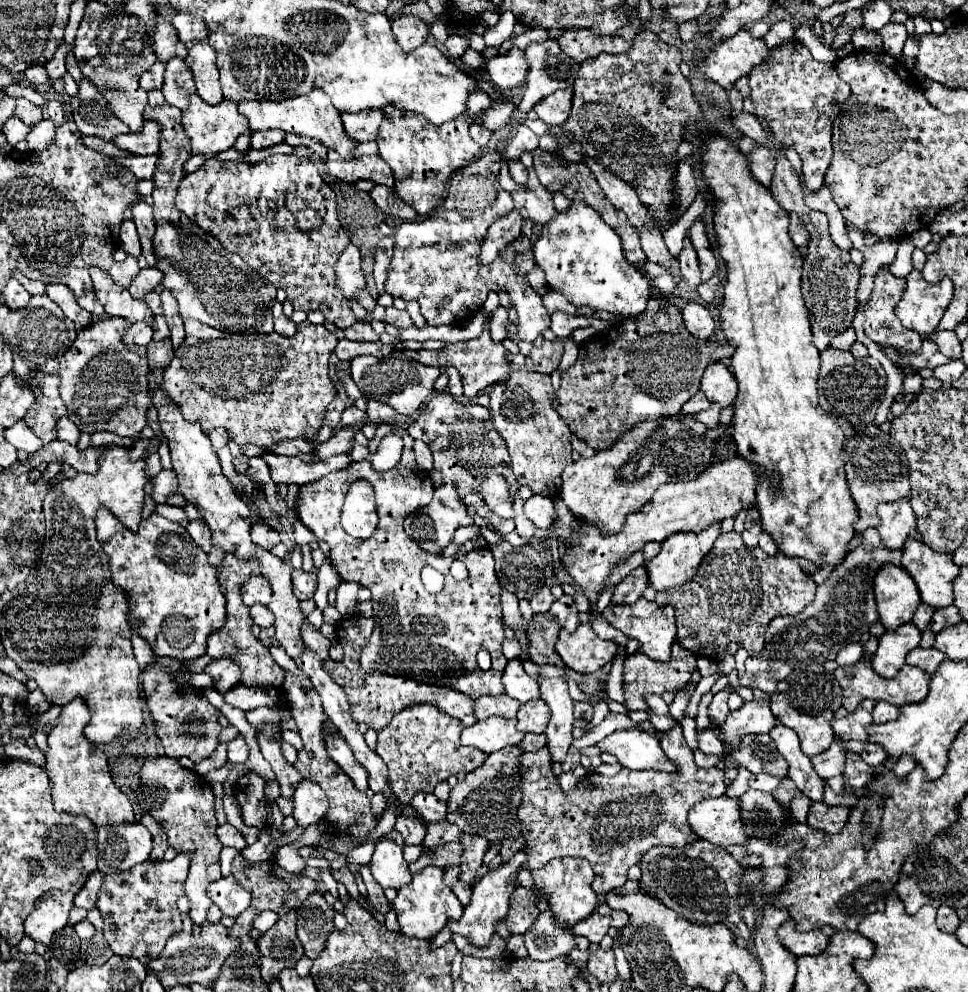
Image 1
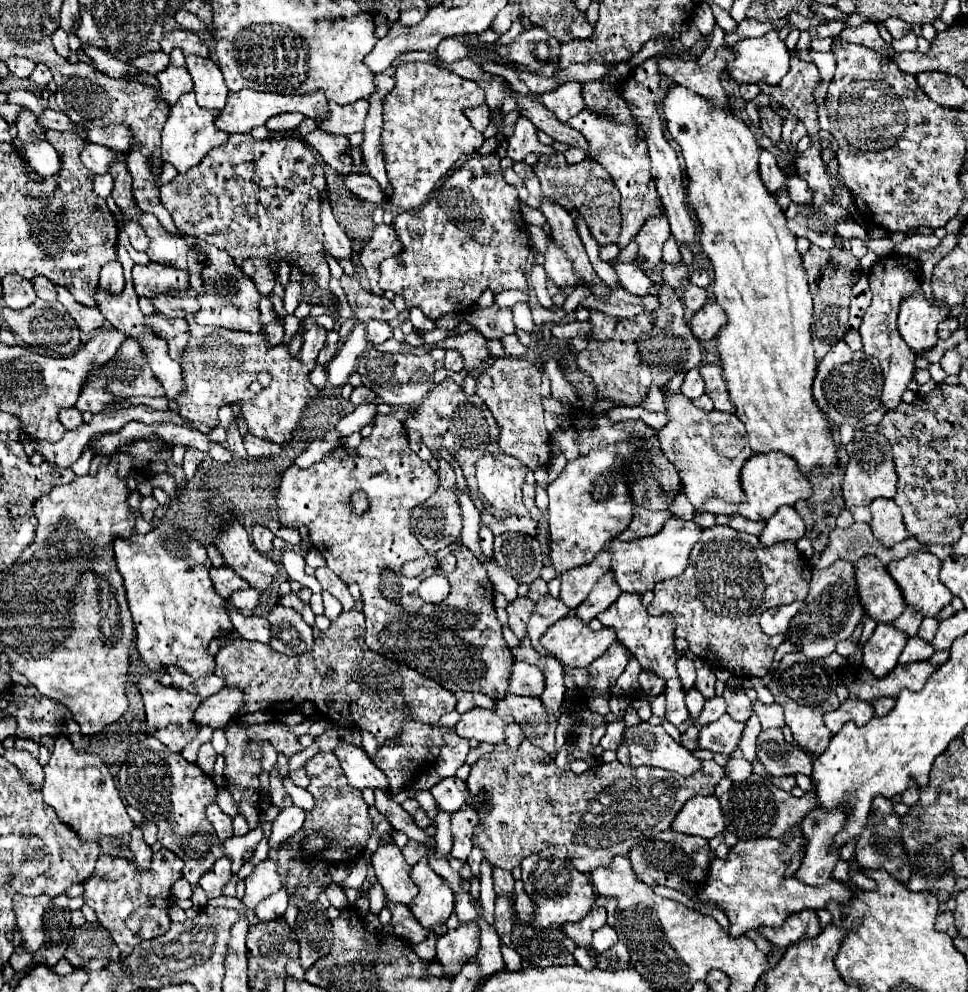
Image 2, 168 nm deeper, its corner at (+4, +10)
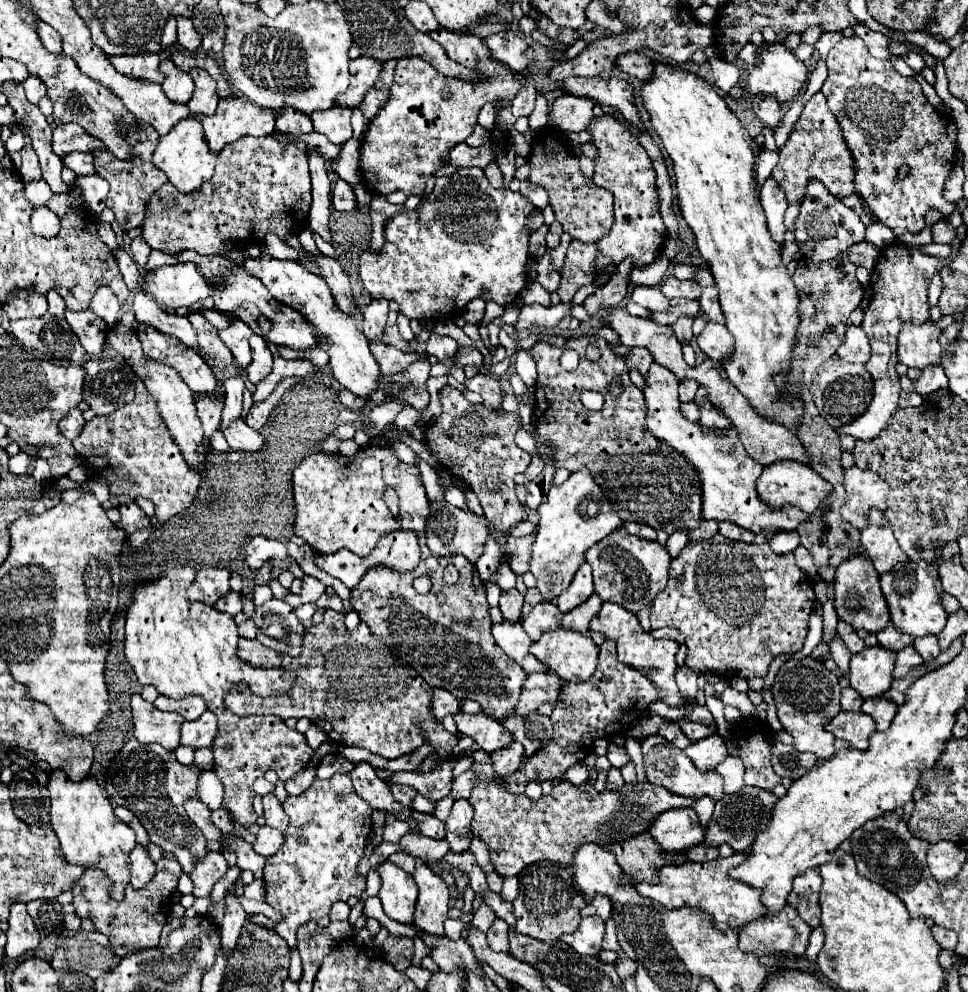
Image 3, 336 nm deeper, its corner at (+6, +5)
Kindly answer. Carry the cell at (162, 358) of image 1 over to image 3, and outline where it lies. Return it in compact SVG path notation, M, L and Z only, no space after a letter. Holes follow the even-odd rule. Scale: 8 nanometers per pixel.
M121 357L89 359L83 367L87 371L85 385L83 385L83 397L97 415L109 415L115 409L119 409L121 405L133 401L133 397L135 397L135 373Z

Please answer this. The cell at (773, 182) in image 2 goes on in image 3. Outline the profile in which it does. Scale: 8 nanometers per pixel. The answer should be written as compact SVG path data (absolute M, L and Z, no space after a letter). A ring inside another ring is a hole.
M773 177L765 179L765 183L761 187L761 205L763 205L765 215L767 215L767 225L769 225L771 237L777 243L783 243L783 239L785 239L783 215L787 209L787 199L781 193L781 187L777 185L777 181Z

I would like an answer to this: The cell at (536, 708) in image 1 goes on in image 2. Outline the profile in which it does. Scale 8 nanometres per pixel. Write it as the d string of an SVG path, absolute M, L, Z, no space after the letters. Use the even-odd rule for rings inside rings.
M509 724L507 726L507 732L505 732L505 744L509 746L509 750L515 750L519 748L519 744L523 742L523 730L519 724Z

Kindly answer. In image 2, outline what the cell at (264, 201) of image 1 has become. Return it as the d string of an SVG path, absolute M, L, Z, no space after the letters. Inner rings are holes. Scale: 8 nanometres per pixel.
M231 134L229 140L227 140L223 146L213 148L213 150L203 158L203 162L201 162L199 166L191 168L191 170L185 172L185 174L177 174L177 178L175 178L173 182L163 184L159 196L161 196L161 204L169 210L171 218L173 218L173 222L175 222L175 226L177 226L177 230L179 230L181 234L195 236L195 238L199 238L199 240L205 240L205 242L211 244L211 246L217 246L219 250L227 250L227 254L235 260L235 264L237 264L237 266L255 282L255 286L257 286L257 290L259 290L261 294L267 296L267 294L271 292L273 284L275 284L273 272L271 272L269 266L275 264L275 262L279 262L279 260L289 262L289 266L291 266L291 278L289 278L289 284L285 286L285 296L283 300L286 312L288 314L293 314L299 305L301 282L303 282L305 276L311 276L311 278L319 284L319 288L327 288L327 282L329 282L329 278L331 278L329 266L327 266L327 260L325 260L325 252L323 252L323 244L321 244L323 238L321 238L321 226L319 226L319 194L321 194L323 188L325 188L323 166L319 164L315 152L312 152L309 149L309 146L303 141L292 138L285 138L282 140L255 140L251 134Z

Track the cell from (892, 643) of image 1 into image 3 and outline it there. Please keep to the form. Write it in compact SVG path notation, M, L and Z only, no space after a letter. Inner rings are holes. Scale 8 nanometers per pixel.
M881 645L865 647L861 653L851 657L849 683L863 699L877 697L889 689L893 679L891 677L893 665L895 665L893 651Z

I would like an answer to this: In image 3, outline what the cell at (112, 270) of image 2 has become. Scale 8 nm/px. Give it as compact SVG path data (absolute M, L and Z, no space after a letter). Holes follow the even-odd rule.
M99 287L93 295L93 301L91 301L91 309L107 323L107 325L115 325L117 323L117 315L121 311L121 303L117 299L117 295L107 287Z

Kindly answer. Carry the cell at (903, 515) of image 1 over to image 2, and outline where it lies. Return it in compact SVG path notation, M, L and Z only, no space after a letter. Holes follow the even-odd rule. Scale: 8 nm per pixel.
M877 498L871 504L871 514L873 514L873 522L871 522L871 532L877 540L883 542L883 546L891 548L907 538L911 538L903 526L903 518L901 518L901 510L897 508L897 504L893 500L887 498Z

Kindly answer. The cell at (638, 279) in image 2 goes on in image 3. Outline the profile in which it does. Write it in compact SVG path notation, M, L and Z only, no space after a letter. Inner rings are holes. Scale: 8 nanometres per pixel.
M635 285L631 291L631 299L651 311L663 311L665 307L669 307L669 299L665 299L659 291L657 285L647 287L647 285Z

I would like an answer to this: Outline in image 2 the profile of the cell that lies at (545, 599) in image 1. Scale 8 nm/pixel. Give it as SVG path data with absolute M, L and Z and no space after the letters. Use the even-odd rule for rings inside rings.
M537 578L533 584L531 584L531 588L529 588L529 598L533 600L533 602L537 602L541 596L545 596L547 594L547 582L545 580L541 580L541 578Z

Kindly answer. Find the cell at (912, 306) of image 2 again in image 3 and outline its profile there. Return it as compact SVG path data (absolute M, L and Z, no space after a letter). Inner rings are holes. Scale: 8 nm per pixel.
M905 321L899 333L899 349L897 357L907 367L927 367L937 363L941 357L941 345L937 341L941 329L935 327L931 321L915 325Z

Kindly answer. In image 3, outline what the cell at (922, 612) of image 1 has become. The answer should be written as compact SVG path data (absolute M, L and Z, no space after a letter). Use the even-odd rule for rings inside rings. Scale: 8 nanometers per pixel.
M887 625L883 631L877 633L877 639L879 639L881 647L891 649L891 651L899 651L899 649L903 649L907 645L913 645L915 637L899 631L895 625Z

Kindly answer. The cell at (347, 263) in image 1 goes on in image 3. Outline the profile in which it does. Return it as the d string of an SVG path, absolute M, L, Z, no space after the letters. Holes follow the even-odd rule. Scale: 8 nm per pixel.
M309 149L309 171L311 171L311 185L313 185L313 201L311 201L311 213L309 213L309 229L313 233L317 233L321 239L331 241L331 233L329 233L331 183L327 179L325 159L315 149Z

